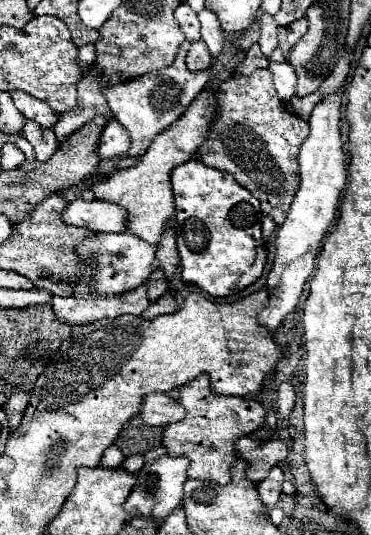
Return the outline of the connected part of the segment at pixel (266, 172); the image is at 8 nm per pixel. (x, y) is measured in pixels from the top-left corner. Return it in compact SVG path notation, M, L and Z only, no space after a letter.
M255 70L251 76L229 76L219 82L215 96L219 108L205 142L197 150L197 158L207 166L231 174L261 202L263 214L283 224L299 186L297 154L299 144L307 138L307 122L289 112L279 100L269 70Z

